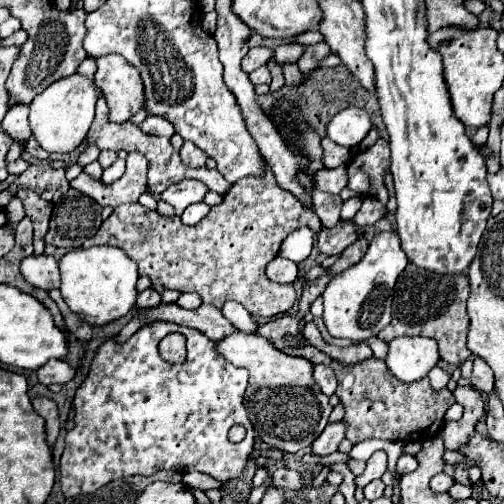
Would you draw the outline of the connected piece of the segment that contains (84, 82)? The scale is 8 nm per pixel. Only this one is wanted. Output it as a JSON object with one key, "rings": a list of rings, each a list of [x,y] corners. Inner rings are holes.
{"rings":[[[73,74],[65,76],[63,80],[57,80],[55,84],[47,86],[43,94],[35,96],[31,102],[31,114],[29,114],[29,126],[39,142],[39,146],[47,152],[71,152],[75,150],[87,136],[89,126],[95,116],[95,102],[97,102],[97,90],[93,80]]]}

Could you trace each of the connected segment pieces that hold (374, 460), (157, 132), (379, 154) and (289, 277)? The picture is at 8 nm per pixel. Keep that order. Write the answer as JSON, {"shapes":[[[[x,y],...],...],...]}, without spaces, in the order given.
{"shapes":[[[[383,450],[373,452],[373,456],[367,460],[367,468],[361,476],[357,476],[357,488],[365,488],[375,478],[381,478],[387,472],[387,454]]],[[[147,116],[145,122],[139,126],[143,132],[147,134],[153,134],[153,136],[165,136],[165,138],[171,138],[175,134],[173,126],[169,120],[161,118],[161,116]]],[[[379,138],[371,148],[355,154],[347,164],[349,184],[355,194],[371,196],[381,204],[387,204],[389,192],[385,186],[385,174],[389,172],[389,148],[387,140]]],[[[277,256],[267,264],[267,278],[273,282],[293,282],[297,278],[297,264]]]]}

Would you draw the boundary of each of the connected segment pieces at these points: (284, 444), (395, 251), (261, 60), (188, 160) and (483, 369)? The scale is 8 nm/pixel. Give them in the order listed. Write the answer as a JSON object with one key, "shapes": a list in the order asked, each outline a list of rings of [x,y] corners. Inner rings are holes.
{"shapes":[[[[235,332],[223,338],[221,342],[217,342],[217,352],[223,354],[233,366],[241,366],[249,370],[245,408],[249,412],[249,420],[253,422],[255,432],[261,436],[263,442],[267,442],[269,446],[281,452],[299,452],[303,448],[309,448],[315,442],[315,438],[323,432],[323,428],[329,422],[331,404],[329,398],[321,392],[321,388],[315,384],[313,364],[309,360],[287,356],[277,348],[273,348],[269,340],[245,332]],[[285,386],[289,386],[289,398],[305,398],[305,404],[299,404],[299,408],[305,410],[299,410],[299,414],[291,412],[285,404],[281,404],[281,392]]],[[[395,232],[375,234],[369,242],[365,256],[351,268],[333,276],[323,292],[325,300],[323,320],[327,332],[333,338],[347,338],[351,342],[365,342],[367,338],[377,336],[391,322],[391,302],[395,282],[403,268],[407,266],[407,262],[409,262],[407,254],[401,250],[401,242]]],[[[251,48],[251,50],[247,52],[247,56],[243,58],[243,70],[245,70],[247,74],[251,74],[255,68],[267,64],[267,60],[269,60],[271,56],[273,56],[273,50],[269,50],[269,48]]],[[[183,142],[179,154],[181,154],[183,164],[187,164],[189,168],[199,168],[199,166],[205,166],[205,162],[207,162],[207,154],[191,142]]],[[[473,358],[473,372],[471,372],[471,386],[475,386],[475,390],[479,390],[481,394],[489,394],[493,390],[493,372],[489,368],[489,364],[481,358]]]]}

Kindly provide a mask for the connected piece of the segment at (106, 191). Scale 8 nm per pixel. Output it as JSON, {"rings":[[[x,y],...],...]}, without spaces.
{"rings":[[[141,154],[127,156],[127,170],[111,186],[105,186],[99,180],[93,180],[89,174],[81,172],[71,180],[71,188],[91,196],[101,206],[117,206],[125,202],[137,202],[137,198],[147,190],[147,158]]]}

